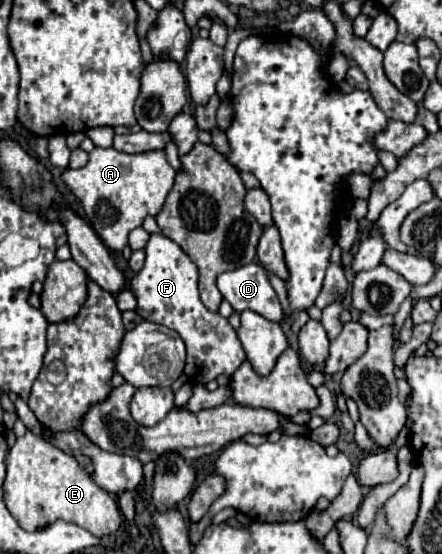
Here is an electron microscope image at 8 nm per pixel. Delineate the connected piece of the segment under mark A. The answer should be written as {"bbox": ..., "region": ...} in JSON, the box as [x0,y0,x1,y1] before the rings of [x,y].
{"bbox":[61,148,175,250],"region":[[[93,148],[89,162],[83,168],[67,168],[61,178],[67,188],[79,198],[83,212],[111,250],[123,250],[127,246],[127,236],[133,228],[141,226],[145,216],[157,216],[163,208],[163,202],[173,188],[175,170],[165,158],[165,152],[143,152],[143,154],[125,154],[115,148]]]}

